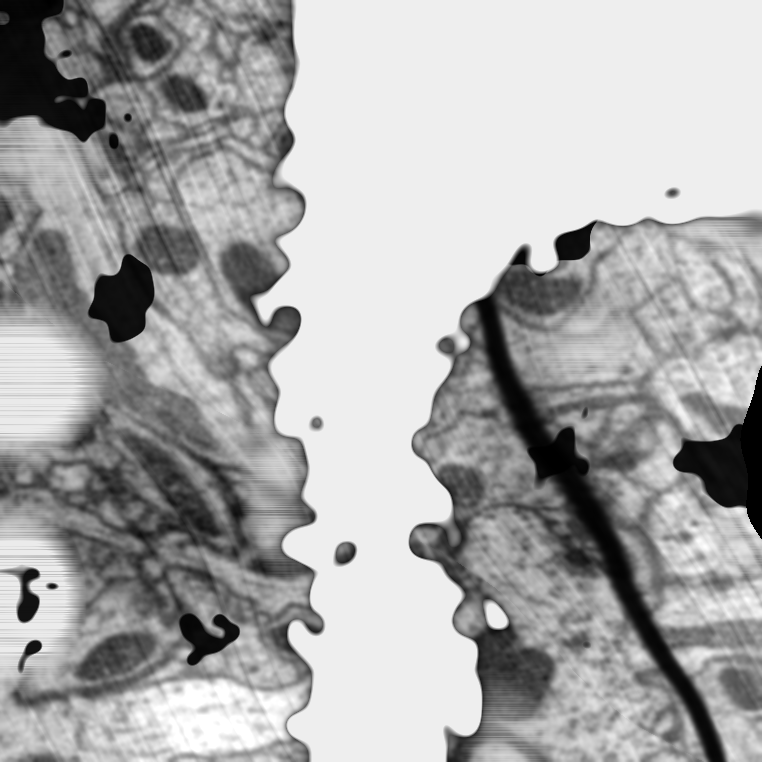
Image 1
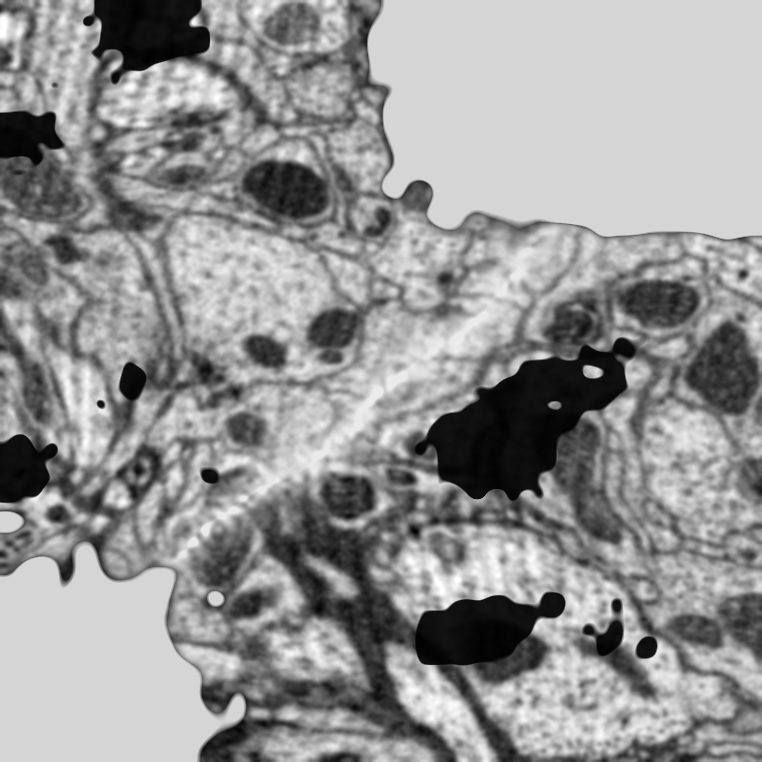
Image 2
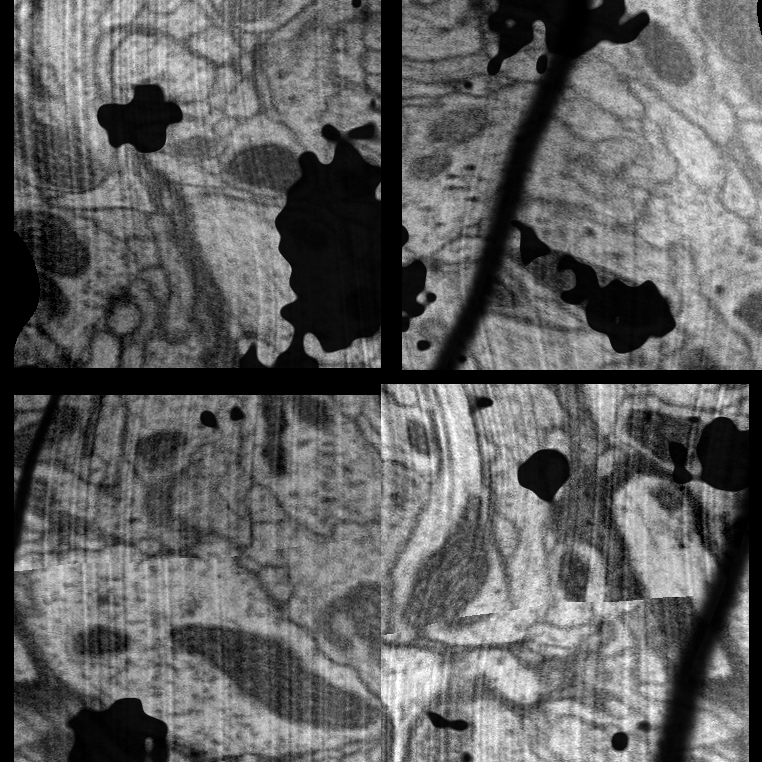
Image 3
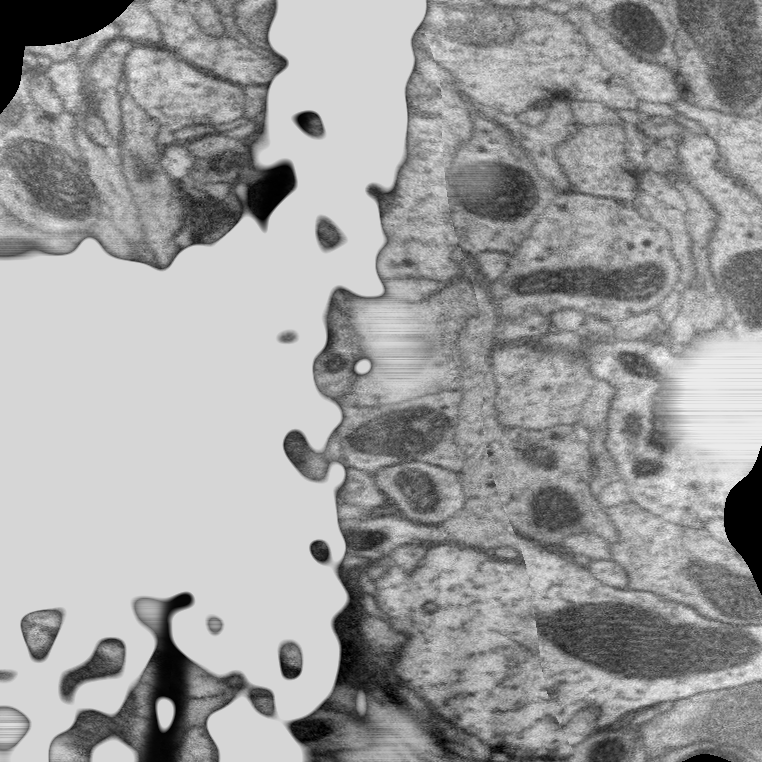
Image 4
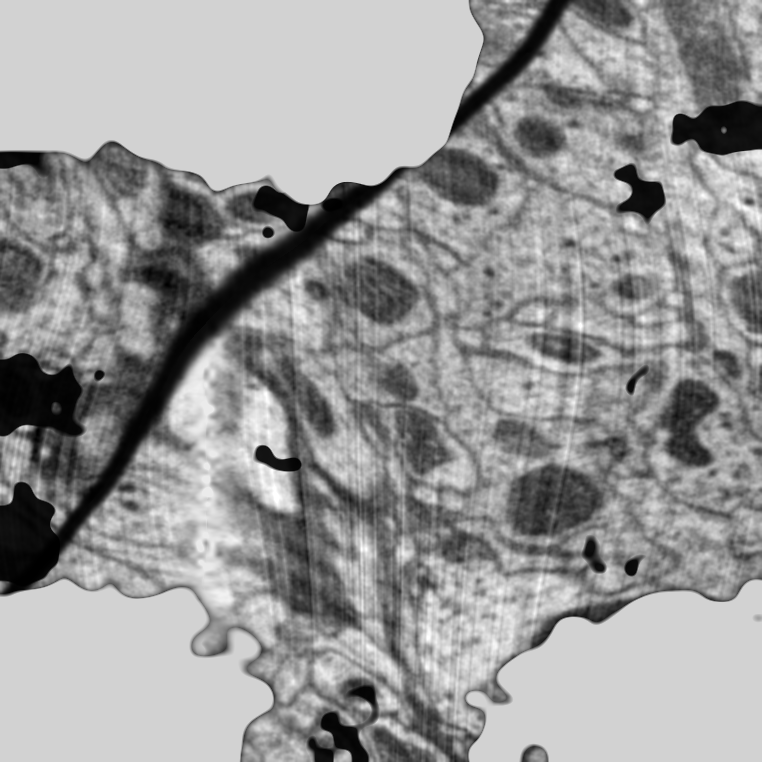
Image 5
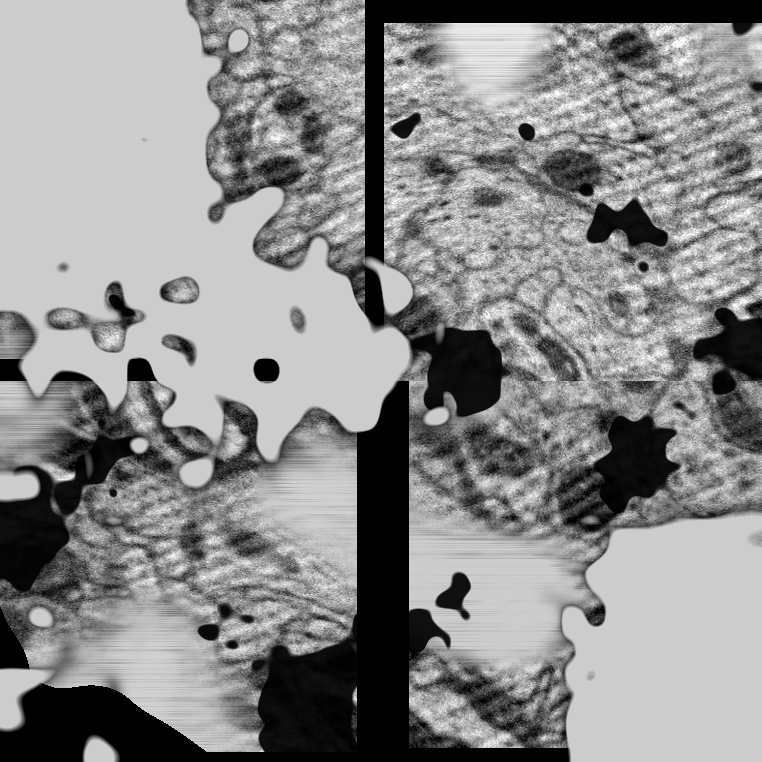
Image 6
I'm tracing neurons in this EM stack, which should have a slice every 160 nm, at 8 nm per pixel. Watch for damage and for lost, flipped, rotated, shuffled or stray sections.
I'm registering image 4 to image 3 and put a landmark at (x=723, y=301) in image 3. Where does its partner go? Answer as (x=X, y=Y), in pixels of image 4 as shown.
(x=726, y=273)

